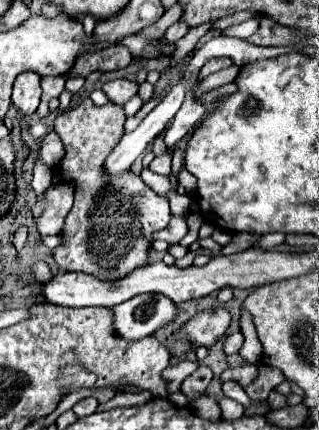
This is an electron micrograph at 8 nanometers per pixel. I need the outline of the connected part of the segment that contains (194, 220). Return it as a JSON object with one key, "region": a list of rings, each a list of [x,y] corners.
{"region":[[[192,213],[186,216],[186,222],[189,226],[189,232],[181,240],[181,245],[189,248],[189,244],[193,244],[193,242],[198,239],[199,229],[205,221],[198,213]]]}

